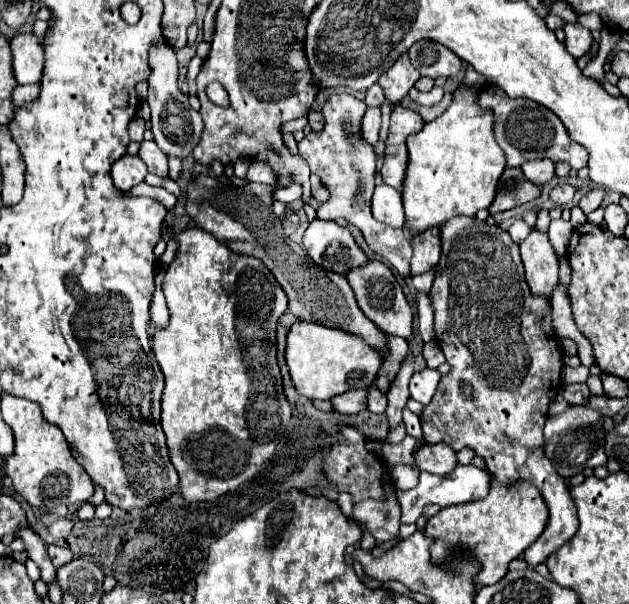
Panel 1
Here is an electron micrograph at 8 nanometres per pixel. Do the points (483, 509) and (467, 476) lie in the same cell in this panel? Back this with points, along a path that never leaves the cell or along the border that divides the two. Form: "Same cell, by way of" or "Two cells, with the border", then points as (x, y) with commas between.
Two cells, with the border (441, 508), (477, 502), (484, 499), (490, 491), (493, 475)

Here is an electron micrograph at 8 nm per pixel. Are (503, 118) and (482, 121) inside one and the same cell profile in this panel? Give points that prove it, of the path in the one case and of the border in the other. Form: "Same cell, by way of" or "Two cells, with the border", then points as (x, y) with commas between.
Two cells, with the border (480, 89), (476, 102), (480, 105), (480, 108), (485, 109), (485, 111), (491, 111), (493, 114), (493, 135), (500, 150), (505, 154), (507, 167)

